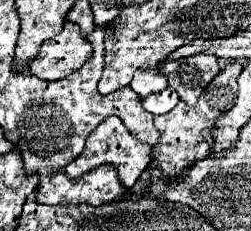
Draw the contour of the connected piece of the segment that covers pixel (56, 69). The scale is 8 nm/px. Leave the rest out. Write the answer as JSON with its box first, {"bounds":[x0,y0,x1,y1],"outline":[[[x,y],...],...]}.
{"bounds":[30,21,92,81],"outline":[[[66,21],[60,35],[42,43],[38,57],[30,63],[32,75],[56,81],[68,77],[72,71],[82,67],[92,55],[92,45],[80,33],[80,27]]]}

